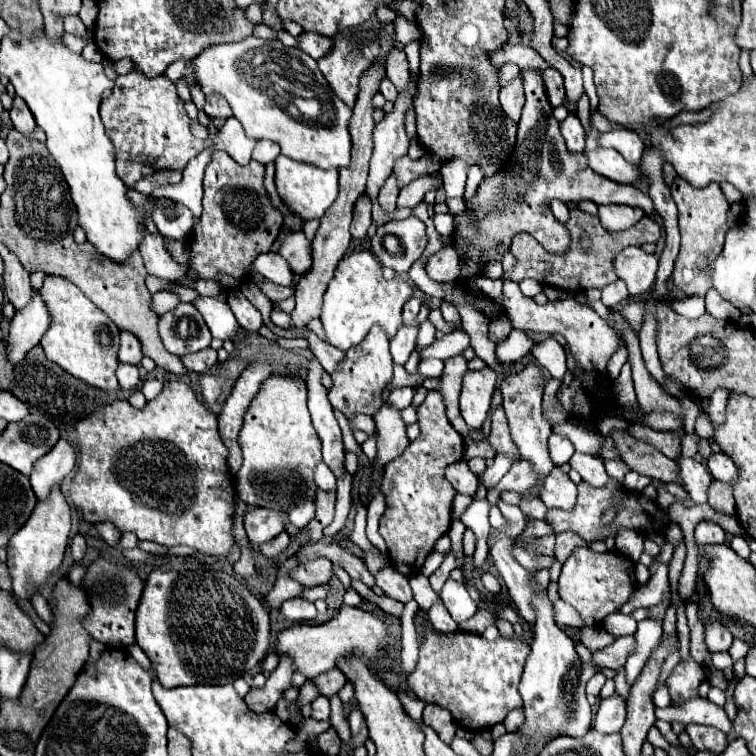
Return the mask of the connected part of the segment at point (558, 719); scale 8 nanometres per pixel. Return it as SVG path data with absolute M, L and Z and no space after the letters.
M534 572L530 574L532 574L534 594L536 594L534 598L536 602L536 630L534 632L536 634L534 634L532 652L526 658L526 666L524 666L524 674L520 682L520 696L524 700L524 712L526 712L526 722L522 724L520 732L530 736L528 748L532 748L538 742L544 742L544 738L554 730L568 736L584 736L590 730L592 708L587 701L585 688L586 682L596 674L592 666L580 662L574 650L574 642L568 638L568 634L560 626L554 624L552 602L536 586Z

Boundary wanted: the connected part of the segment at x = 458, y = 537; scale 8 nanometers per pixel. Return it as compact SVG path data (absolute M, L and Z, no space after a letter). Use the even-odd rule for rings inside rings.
M453 520L450 528L447 532L448 537L451 540L451 550L454 552L457 558L457 568L464 571L463 560L464 554L462 549L462 539L465 532L466 526L462 524L460 520Z

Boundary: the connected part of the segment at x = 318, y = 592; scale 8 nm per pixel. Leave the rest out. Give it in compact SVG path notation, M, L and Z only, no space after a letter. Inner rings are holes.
M328 584L318 586L318 588L304 588L300 596L304 596L304 598L306 598L306 600L310 600L310 602L314 602L314 600L326 598L326 594L328 594Z

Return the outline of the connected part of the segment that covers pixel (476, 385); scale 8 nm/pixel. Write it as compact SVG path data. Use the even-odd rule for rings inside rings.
M492 368L468 370L462 378L460 412L470 428L480 428L490 410L490 398L496 390L496 372Z

